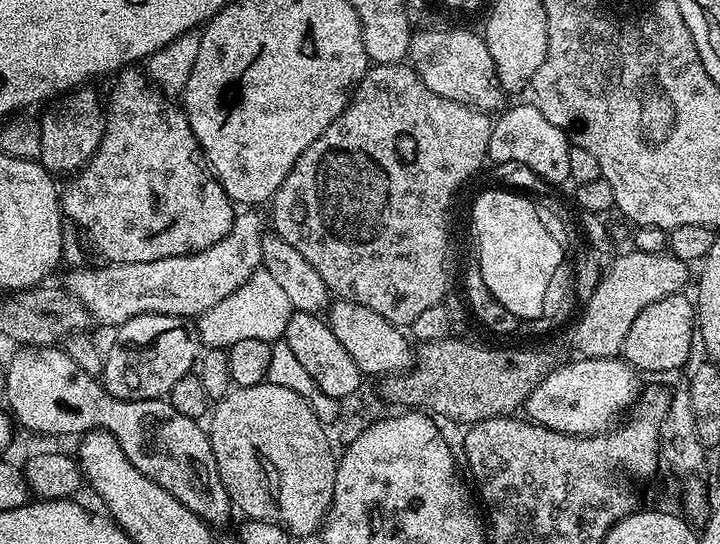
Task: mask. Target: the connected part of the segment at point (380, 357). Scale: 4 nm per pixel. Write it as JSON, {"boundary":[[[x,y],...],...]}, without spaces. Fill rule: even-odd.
{"boundary":[[[333,299],[326,309],[326,319],[334,338],[342,342],[346,354],[354,358],[354,366],[365,377],[383,378],[397,372],[407,372],[414,363],[414,348],[409,337],[404,336],[397,325],[390,323],[382,314],[374,314],[370,306],[355,304],[349,300]],[[409,344],[409,345],[408,345]]]}

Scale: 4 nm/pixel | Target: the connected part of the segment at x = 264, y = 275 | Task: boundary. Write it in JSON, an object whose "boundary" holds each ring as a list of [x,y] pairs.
{"boundary":[[[261,268],[250,276],[247,282],[230,294],[229,298],[222,299],[218,305],[212,306],[210,310],[201,315],[196,324],[197,339],[204,348],[227,349],[243,339],[259,338],[268,343],[279,341],[286,330],[286,323],[292,317],[294,309],[290,306],[290,298],[280,288],[279,283],[271,277],[270,272]]]}

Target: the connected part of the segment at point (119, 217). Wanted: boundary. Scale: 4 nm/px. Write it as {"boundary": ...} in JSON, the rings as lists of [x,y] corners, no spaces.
{"boundary":[[[136,70],[119,73],[120,81],[112,97],[106,100],[102,142],[87,164],[62,188],[63,215],[69,221],[72,219],[92,239],[93,246],[105,256],[105,261],[114,264],[154,262],[158,258],[201,252],[226,238],[238,215],[226,190],[205,167],[200,143],[190,130],[183,107],[165,98],[141,73],[140,76]]]}

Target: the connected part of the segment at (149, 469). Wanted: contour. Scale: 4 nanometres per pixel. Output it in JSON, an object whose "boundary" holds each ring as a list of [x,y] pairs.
{"boundary":[[[25,345],[14,351],[5,369],[7,390],[4,399],[19,425],[40,434],[82,436],[90,431],[110,432],[136,469],[173,494],[192,513],[199,514],[214,528],[229,520],[234,506],[218,474],[217,459],[207,431],[199,421],[187,418],[162,398],[114,398],[97,377],[84,372],[61,347]]]}

